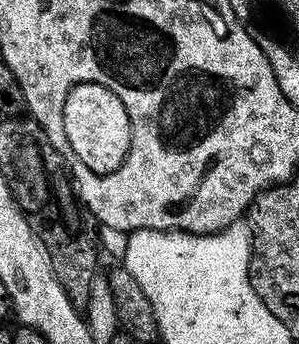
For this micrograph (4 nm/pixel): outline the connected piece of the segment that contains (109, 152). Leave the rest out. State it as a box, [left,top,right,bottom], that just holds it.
[60,80,128,174]

